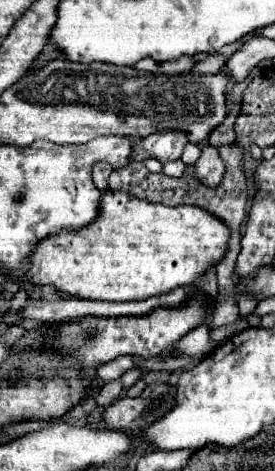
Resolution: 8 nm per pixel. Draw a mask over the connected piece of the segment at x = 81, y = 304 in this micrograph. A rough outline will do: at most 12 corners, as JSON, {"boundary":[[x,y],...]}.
{"boundary":[[188,289],[142,303],[90,299],[30,301],[18,315],[36,321],[72,321],[86,315],[146,315],[176,307]]}

